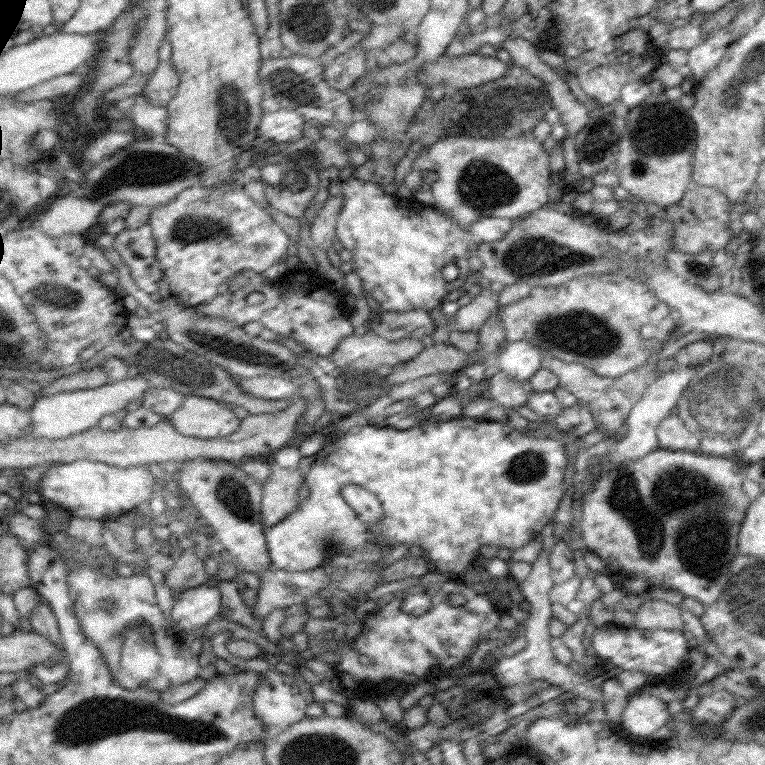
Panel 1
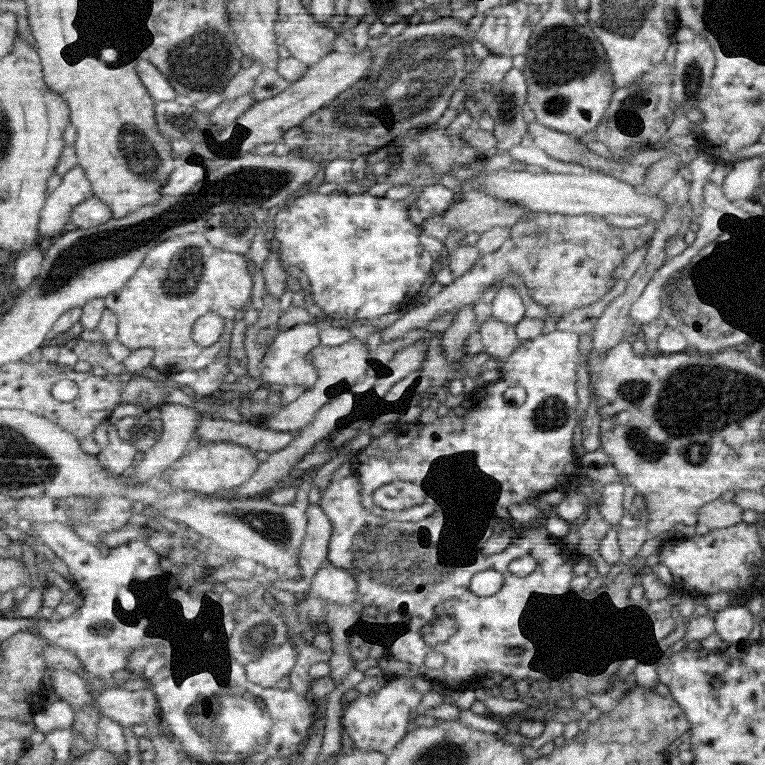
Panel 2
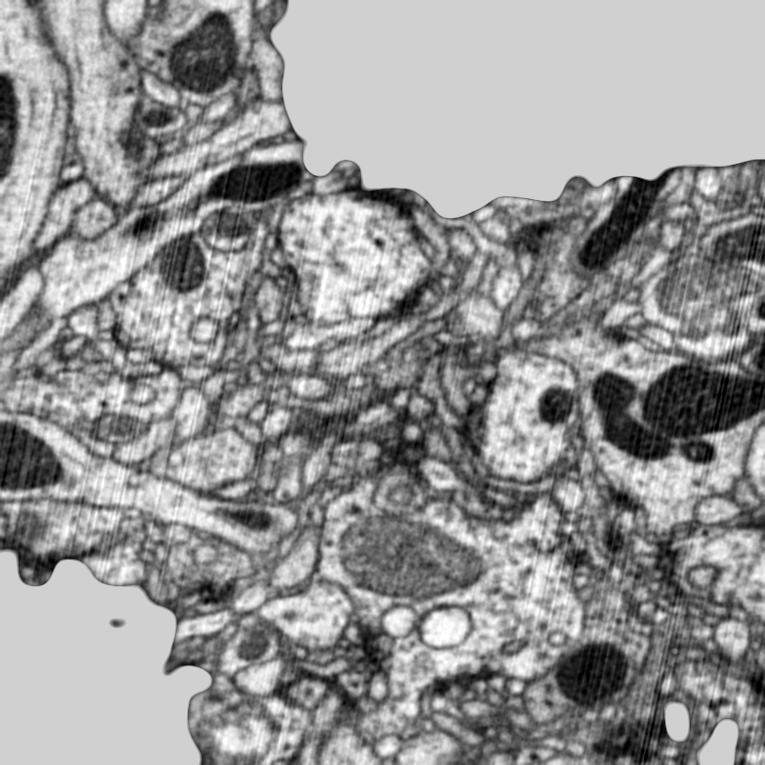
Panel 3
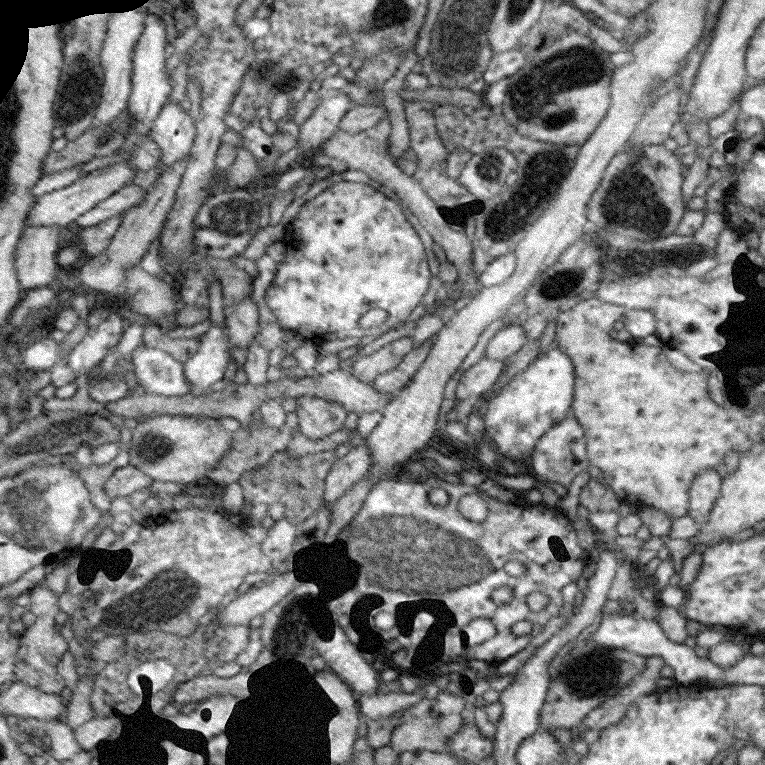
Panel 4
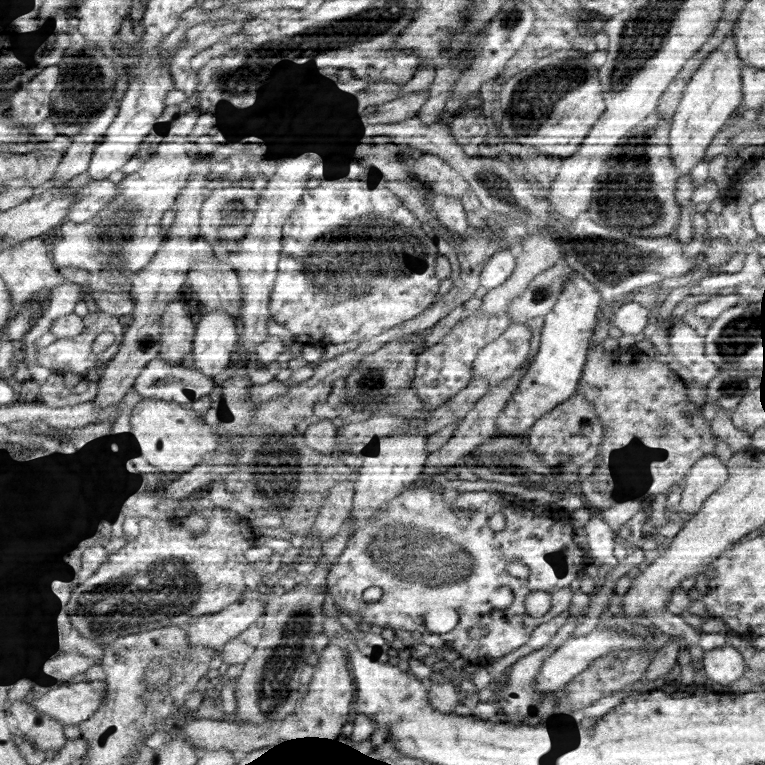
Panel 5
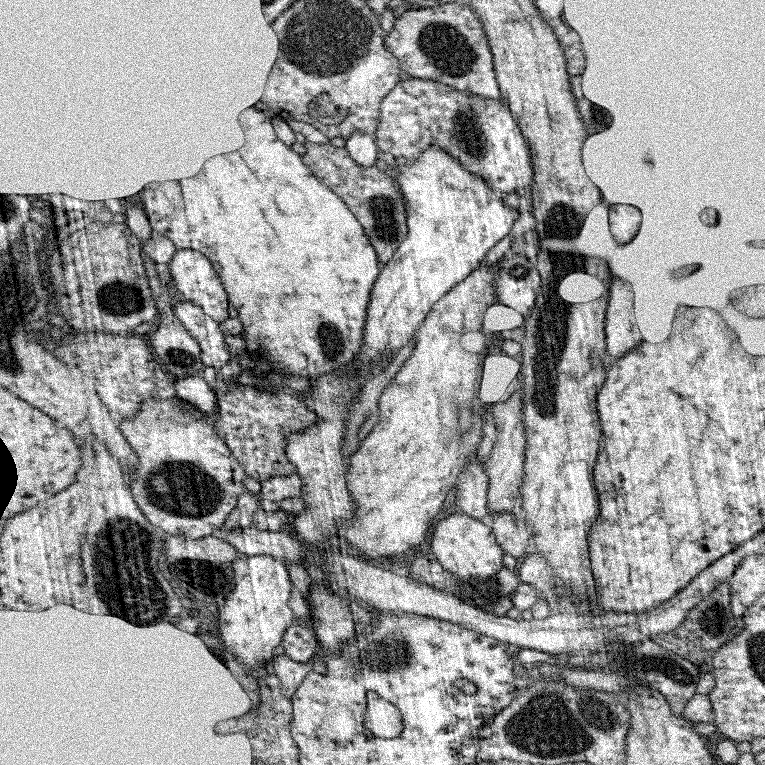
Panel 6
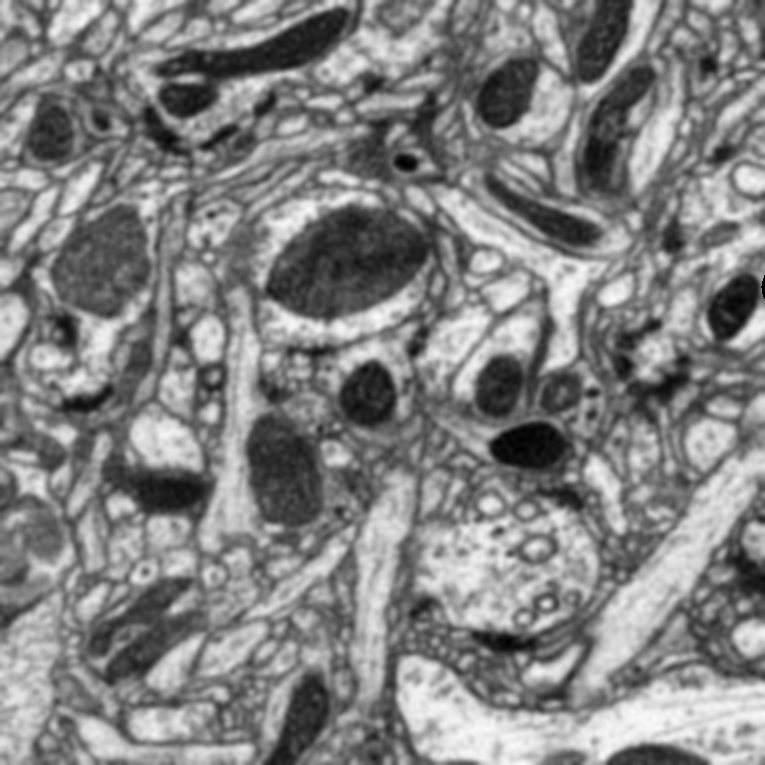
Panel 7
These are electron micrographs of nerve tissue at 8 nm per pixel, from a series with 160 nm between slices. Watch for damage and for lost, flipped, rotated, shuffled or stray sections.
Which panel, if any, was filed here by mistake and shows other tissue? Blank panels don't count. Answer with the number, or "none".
6

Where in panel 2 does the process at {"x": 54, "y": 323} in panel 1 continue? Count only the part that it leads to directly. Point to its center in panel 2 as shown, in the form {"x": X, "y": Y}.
{"x": 16, "y": 386}

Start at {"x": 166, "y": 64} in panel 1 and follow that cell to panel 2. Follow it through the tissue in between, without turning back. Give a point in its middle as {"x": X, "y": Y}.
{"x": 77, "y": 188}

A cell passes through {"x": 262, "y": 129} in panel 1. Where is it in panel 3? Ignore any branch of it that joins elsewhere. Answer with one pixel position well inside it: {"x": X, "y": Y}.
{"x": 154, "y": 192}

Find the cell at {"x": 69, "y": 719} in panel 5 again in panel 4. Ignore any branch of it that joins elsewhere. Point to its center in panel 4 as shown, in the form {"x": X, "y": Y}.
{"x": 24, "y": 702}

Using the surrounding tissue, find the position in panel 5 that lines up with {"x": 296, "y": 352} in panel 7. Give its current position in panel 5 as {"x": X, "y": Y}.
{"x": 300, "y": 343}

